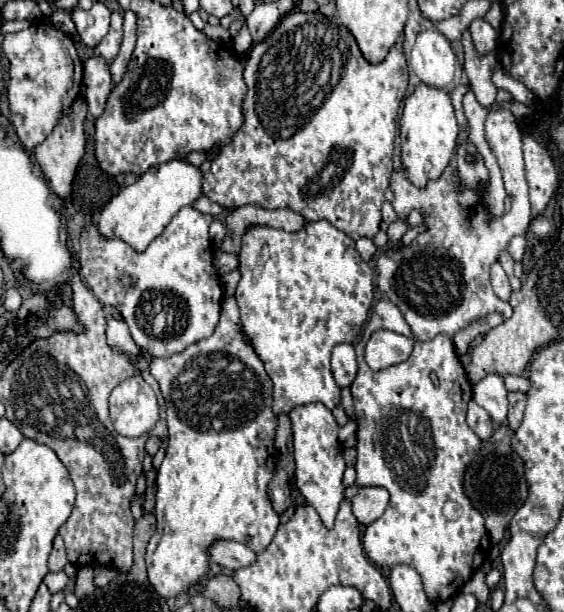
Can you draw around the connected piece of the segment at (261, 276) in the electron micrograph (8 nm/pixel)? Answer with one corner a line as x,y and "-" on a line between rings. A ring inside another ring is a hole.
328,220
308,222
298,232
284,232
268,226
250,228
242,240
240,252
242,278
236,288
236,302
242,314
242,326
256,354
274,382
274,412
290,412
302,404
320,402
328,410
340,404
340,388
330,370
330,354
336,344
354,342
372,306
372,268
360,258
354,240

